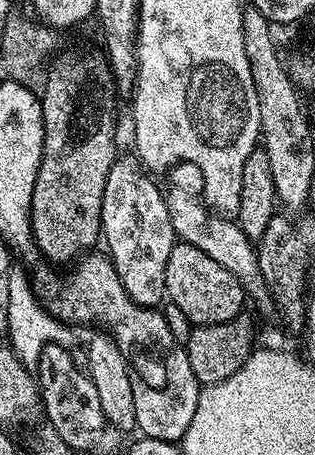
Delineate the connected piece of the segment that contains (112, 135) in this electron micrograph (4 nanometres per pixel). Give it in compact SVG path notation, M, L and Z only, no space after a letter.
M84 50L81 54L64 54L49 65L48 79L40 98L44 117L44 147L32 193L32 238L36 241L37 251L41 255L44 253L52 262L75 263L81 255L95 247L92 246L95 242L101 241L100 217L106 176L110 176L110 168L118 157L116 98L116 83L103 53L92 55Z

